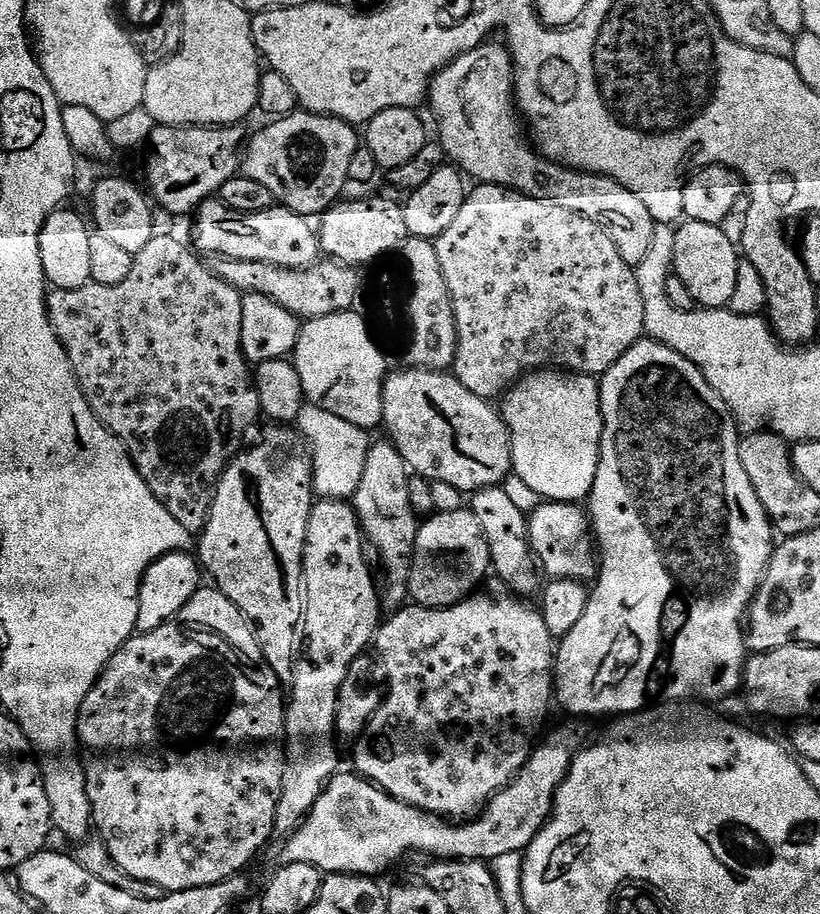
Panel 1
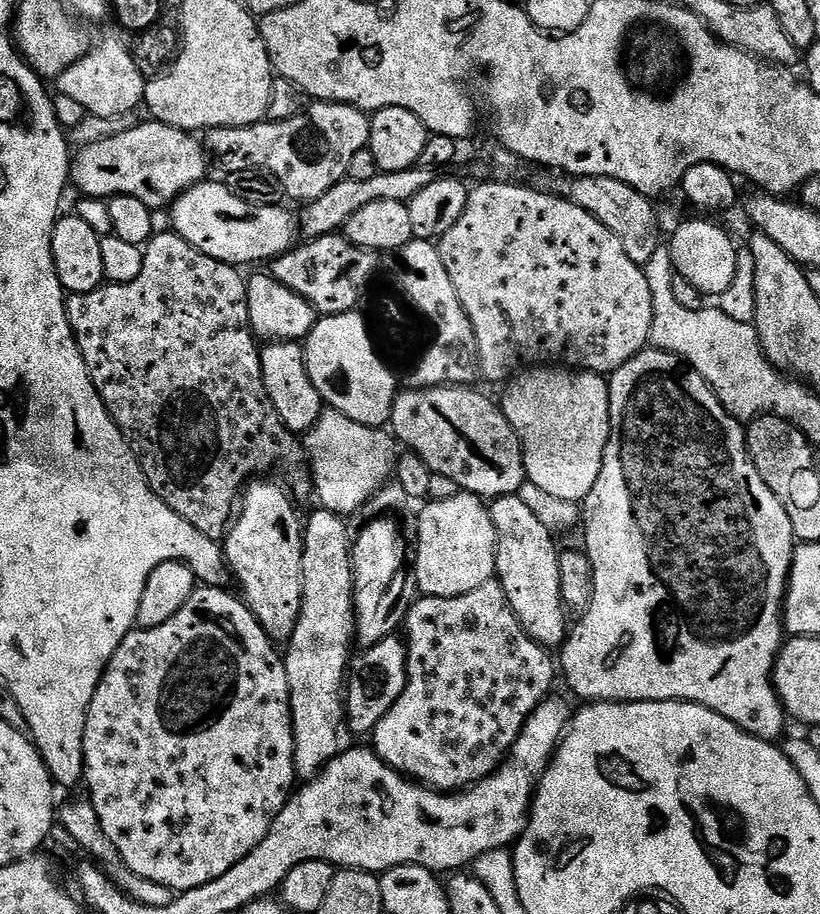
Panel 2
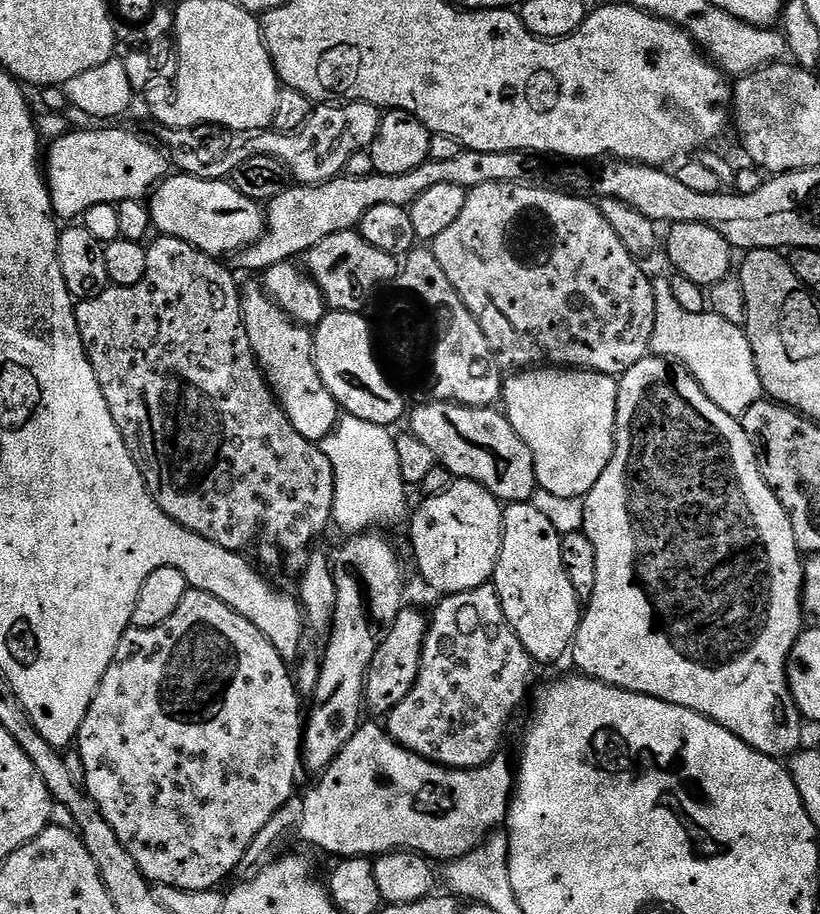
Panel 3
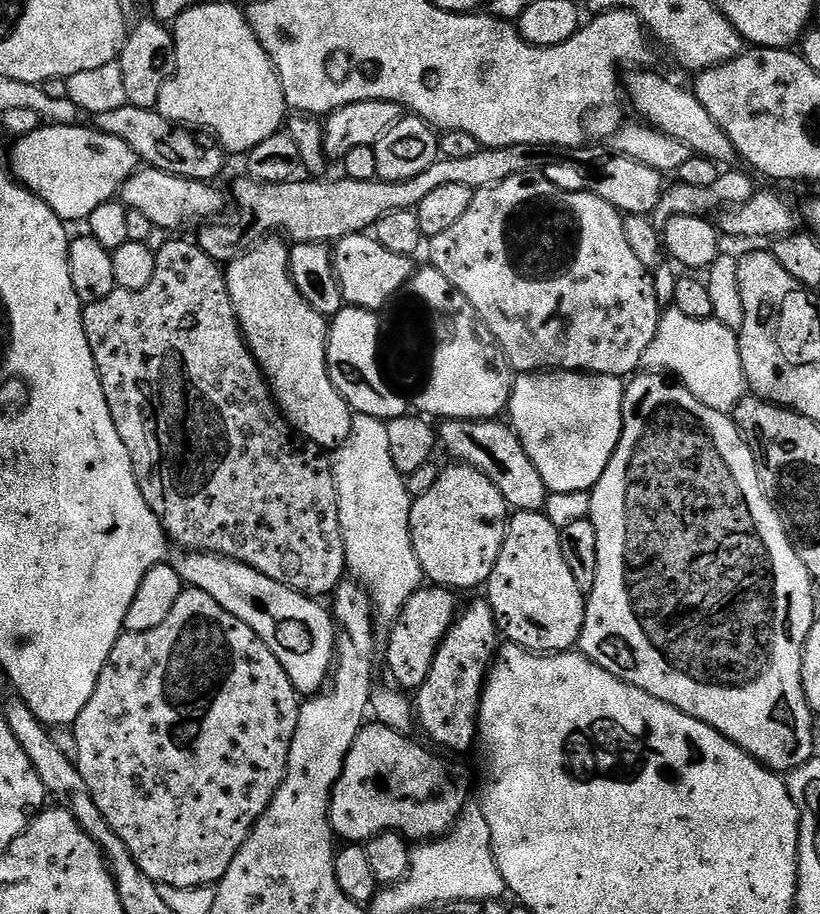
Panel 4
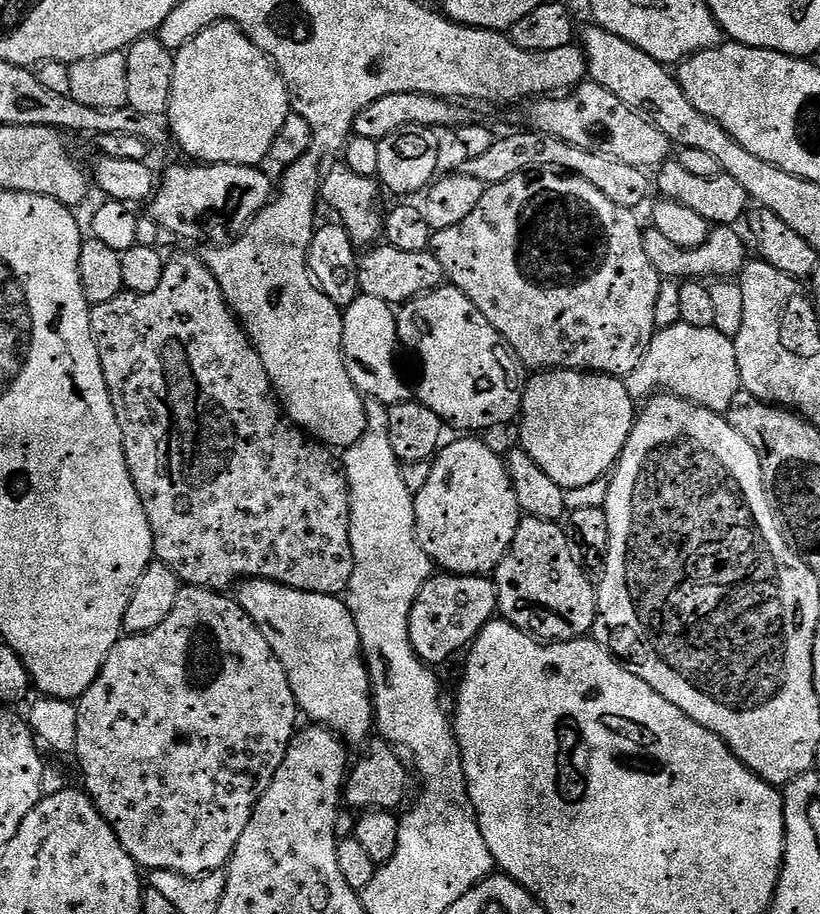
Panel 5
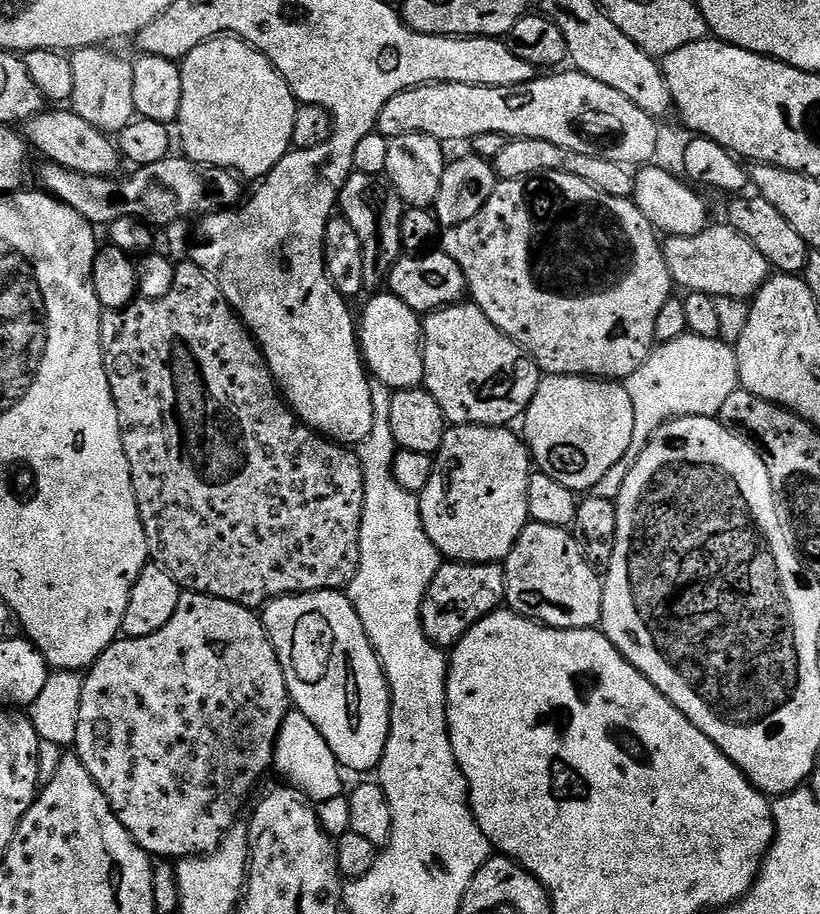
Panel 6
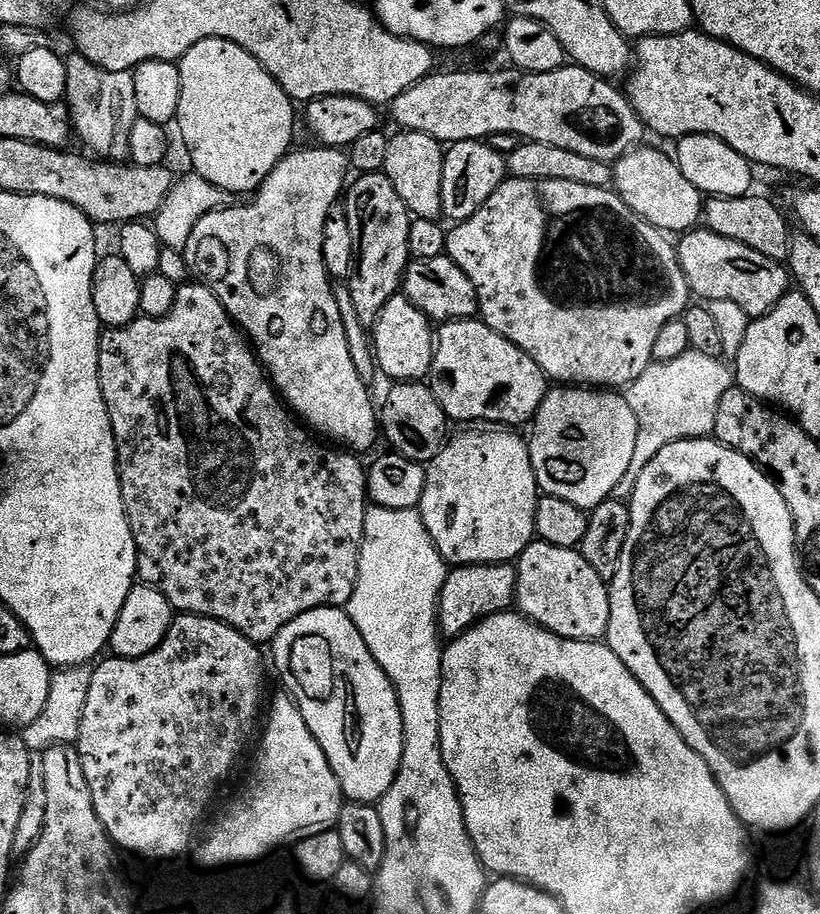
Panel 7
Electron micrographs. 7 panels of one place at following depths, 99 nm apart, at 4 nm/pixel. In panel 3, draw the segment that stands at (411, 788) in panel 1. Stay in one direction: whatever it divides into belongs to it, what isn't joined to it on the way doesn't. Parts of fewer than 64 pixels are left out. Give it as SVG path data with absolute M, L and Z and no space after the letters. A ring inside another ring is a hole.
M489 582L465 592L454 592L441 600L444 601L430 612L418 678L410 694L406 694L406 698L402 698L402 702L398 702L398 706L387 713L386 727L398 743L430 762L447 768L481 768L501 751L504 731L512 715L519 710L528 687L529 692L533 687L534 661L522 642L518 642L518 634L514 634L510 622L506 622L495 583Z

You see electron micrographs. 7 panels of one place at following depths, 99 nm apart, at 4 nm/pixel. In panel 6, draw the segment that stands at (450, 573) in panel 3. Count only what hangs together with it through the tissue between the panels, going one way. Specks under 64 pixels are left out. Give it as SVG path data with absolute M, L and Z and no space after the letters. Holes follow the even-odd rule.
M457 424L449 427L444 433L440 449L434 453L432 462L432 473L426 482L424 491L419 493L418 507L420 509L420 524L424 527L424 533L427 534L429 542L436 547L441 557L447 558L452 562L461 564L495 564L503 562L510 554L514 542L520 536L524 525L529 523L528 515L528 489L527 478L530 474L530 453L528 445L519 435L512 433L513 429L508 426L485 426L482 424Z

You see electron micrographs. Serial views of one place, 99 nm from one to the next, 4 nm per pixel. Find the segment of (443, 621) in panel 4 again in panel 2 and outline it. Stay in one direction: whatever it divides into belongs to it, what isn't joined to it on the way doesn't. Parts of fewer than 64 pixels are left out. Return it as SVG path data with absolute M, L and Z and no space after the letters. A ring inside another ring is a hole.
M399 635L382 638L374 646L357 651L346 673L346 728L356 736L367 737L386 718L390 706L398 702L408 681L408 646Z

